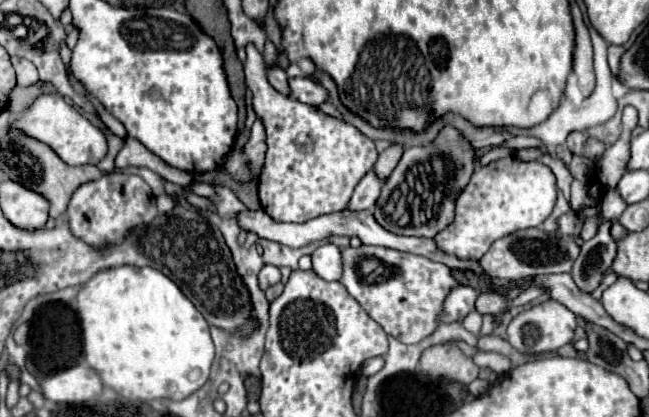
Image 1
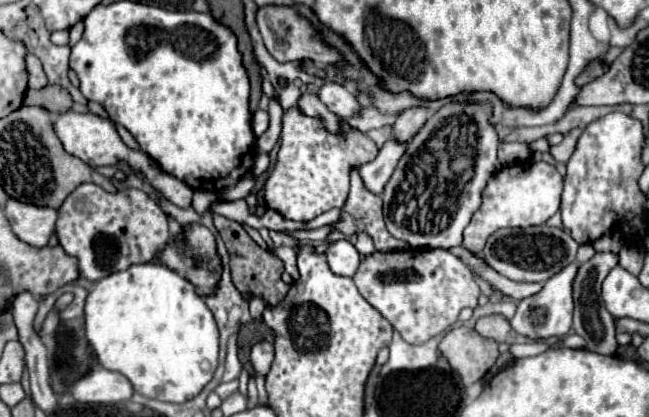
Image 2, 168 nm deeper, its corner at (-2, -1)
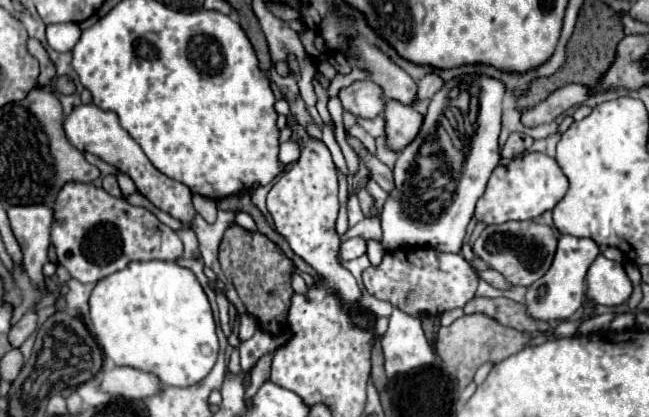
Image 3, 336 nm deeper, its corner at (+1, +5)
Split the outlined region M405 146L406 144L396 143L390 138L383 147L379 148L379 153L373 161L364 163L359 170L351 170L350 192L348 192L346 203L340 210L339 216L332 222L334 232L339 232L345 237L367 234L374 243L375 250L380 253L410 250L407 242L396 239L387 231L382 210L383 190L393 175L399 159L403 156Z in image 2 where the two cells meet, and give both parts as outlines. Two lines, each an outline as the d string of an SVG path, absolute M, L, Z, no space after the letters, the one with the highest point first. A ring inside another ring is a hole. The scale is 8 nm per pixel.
M390 138L383 147L379 148L379 153L375 159L369 163L364 163L358 170L363 185L372 195L382 196L385 185L393 175L395 167L403 156L406 144L396 143Z
M358 169L351 170L350 192L346 203L340 210L339 216L332 222L334 232L351 237L352 235L367 234L372 240L376 251L388 253L395 251L410 250L410 245L402 239L396 239L387 231L382 210L382 196L372 195L363 185Z

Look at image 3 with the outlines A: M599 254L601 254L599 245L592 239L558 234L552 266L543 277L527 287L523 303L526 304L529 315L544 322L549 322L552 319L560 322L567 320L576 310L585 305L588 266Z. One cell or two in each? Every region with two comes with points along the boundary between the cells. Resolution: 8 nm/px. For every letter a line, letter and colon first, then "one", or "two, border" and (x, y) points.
A: one

